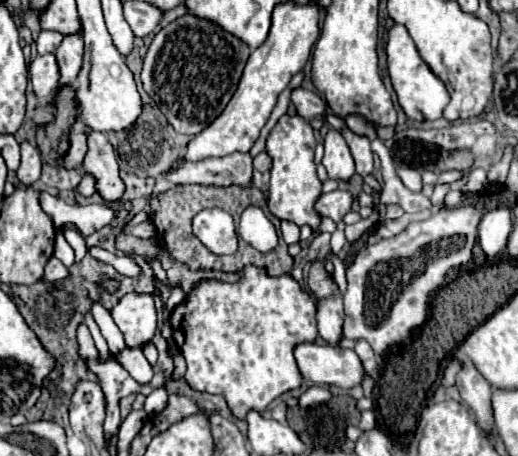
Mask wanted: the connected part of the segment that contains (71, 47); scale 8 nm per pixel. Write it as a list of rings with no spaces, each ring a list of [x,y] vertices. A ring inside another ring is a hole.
[[[82,30],[64,38],[56,50],[56,60],[60,66],[60,84],[72,84],[82,64]]]

